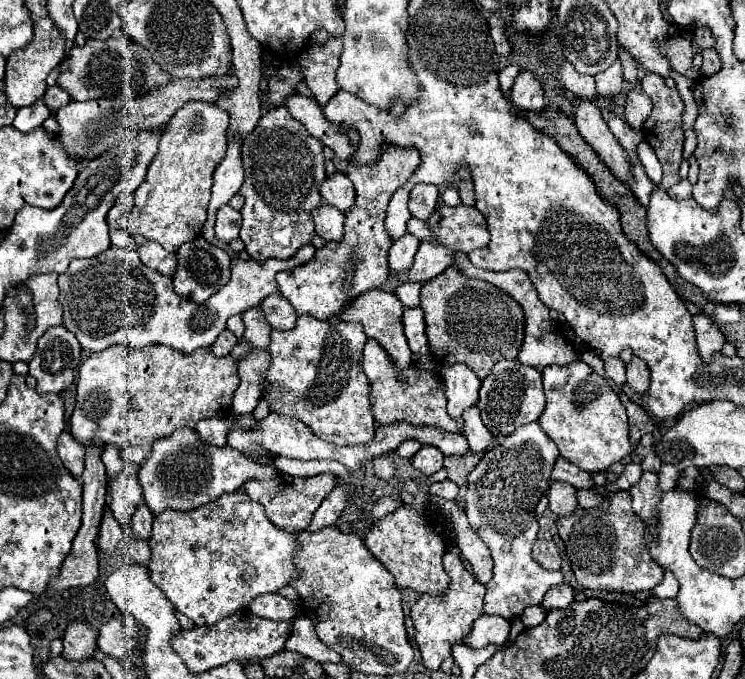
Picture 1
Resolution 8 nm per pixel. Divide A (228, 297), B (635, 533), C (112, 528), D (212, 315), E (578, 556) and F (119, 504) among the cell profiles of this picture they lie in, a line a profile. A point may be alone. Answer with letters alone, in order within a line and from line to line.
A D
B E
C
F

